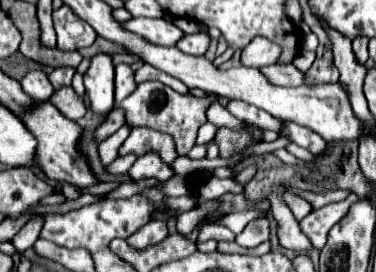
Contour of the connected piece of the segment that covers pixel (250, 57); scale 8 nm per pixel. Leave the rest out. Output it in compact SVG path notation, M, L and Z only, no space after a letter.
M258 36L242 50L242 64L250 68L270 66L278 62L278 54L282 54L282 46L274 46L274 42Z

